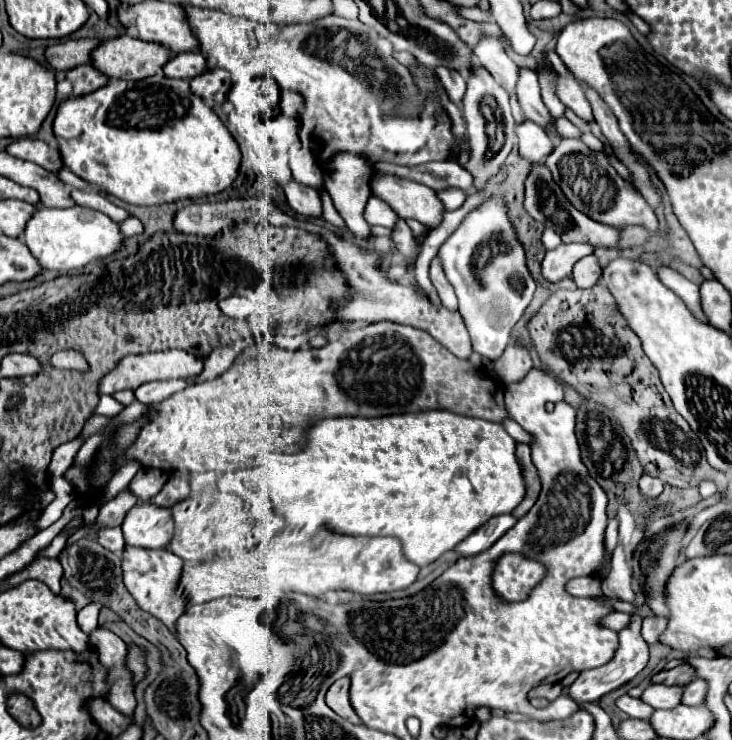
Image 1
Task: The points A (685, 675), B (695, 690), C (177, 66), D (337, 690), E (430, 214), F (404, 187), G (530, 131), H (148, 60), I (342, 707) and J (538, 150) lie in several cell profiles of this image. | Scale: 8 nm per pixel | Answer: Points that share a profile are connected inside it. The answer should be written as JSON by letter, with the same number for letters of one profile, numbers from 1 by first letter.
{"A":1,"B":2,"C":3,"D":4,"E":5,"F":5,"G":6,"H":7,"I":4,"J":6}

